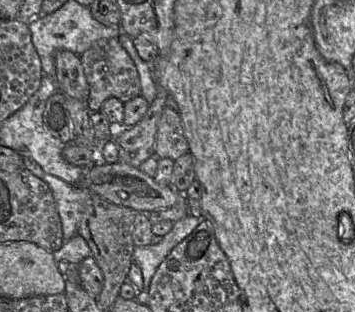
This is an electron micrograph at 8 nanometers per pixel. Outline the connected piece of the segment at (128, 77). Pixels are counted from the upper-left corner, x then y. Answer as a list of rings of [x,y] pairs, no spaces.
[[[118,38],[96,41],[80,56],[80,59],[89,85],[90,91],[86,104],[91,113],[99,112],[103,103],[109,98],[117,98],[125,104],[141,95],[141,82],[137,68]]]

